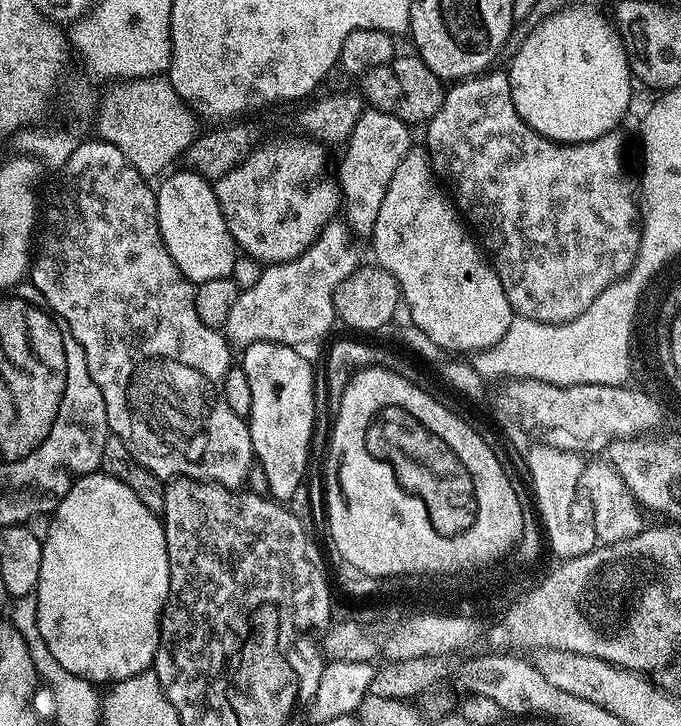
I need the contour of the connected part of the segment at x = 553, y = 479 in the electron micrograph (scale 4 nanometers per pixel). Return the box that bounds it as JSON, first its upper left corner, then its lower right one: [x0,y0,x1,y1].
[526,442,598,561]

